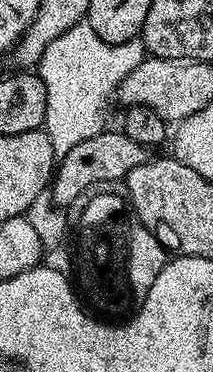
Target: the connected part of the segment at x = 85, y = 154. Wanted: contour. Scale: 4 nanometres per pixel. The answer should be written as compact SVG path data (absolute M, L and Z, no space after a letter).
M105 129L100 134L74 145L74 149L70 149L70 153L66 153L59 160L50 179L50 198L57 205L71 205L74 197L87 195L90 185L98 181L127 180L130 169L148 162L149 158L149 148L138 145L138 141L130 141L130 137L126 137L123 130Z

